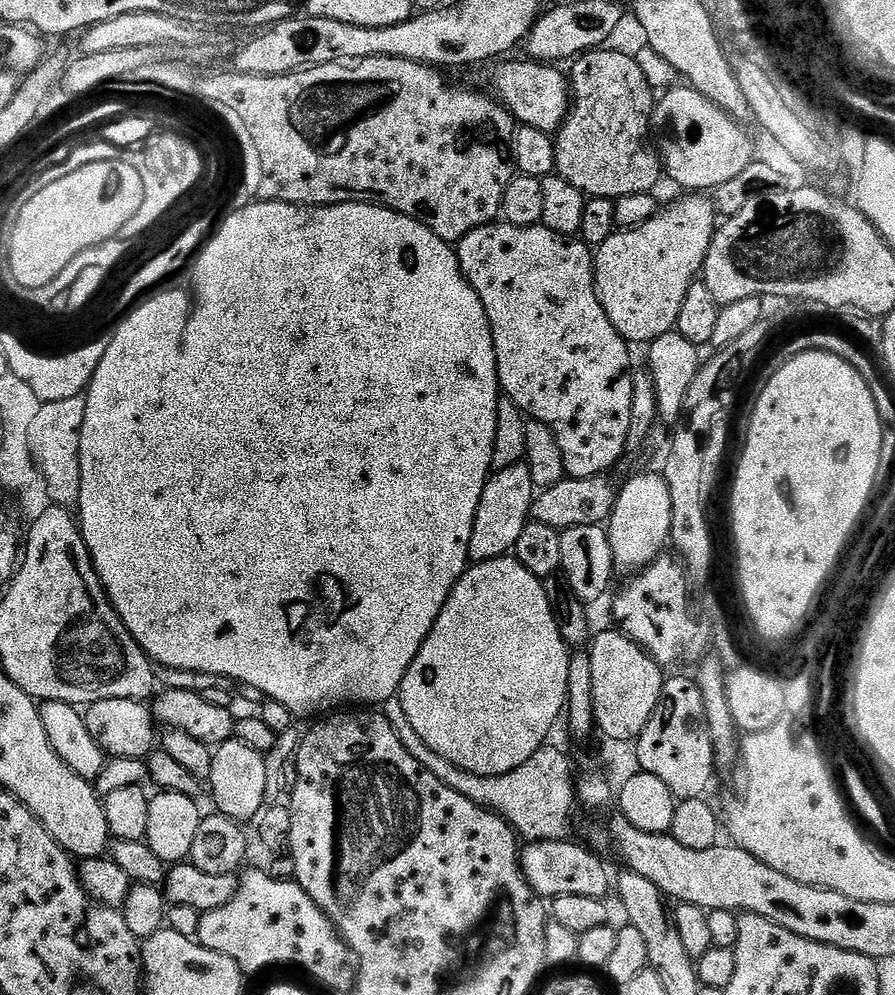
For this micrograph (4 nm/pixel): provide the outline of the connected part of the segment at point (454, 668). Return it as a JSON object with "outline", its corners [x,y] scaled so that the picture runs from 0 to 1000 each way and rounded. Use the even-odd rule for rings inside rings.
{"outline":[[[575,558],[558,559],[551,563],[537,563],[528,566],[523,574],[516,577],[516,581],[507,589],[498,609],[494,609],[494,617],[489,617],[489,625],[480,633],[472,653],[467,653],[467,661],[458,669],[454,681],[447,687],[445,702],[454,714],[454,722],[458,722],[458,730],[463,730],[464,736],[472,741],[472,746],[494,758],[507,770],[516,770],[516,774],[525,774],[525,778],[535,780],[560,780],[588,766],[602,752],[609,751],[612,739],[621,728],[621,723],[627,723],[632,712],[635,702],[635,664],[637,652],[635,646],[628,641],[623,633],[621,616],[617,614],[615,603],[608,592],[608,583],[604,580],[592,577],[583,565],[579,565]]]}

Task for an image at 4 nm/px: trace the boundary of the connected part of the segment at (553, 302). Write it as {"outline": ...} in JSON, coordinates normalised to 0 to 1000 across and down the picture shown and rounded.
{"outline":[[[551,223],[532,229],[525,235],[517,237],[513,243],[508,246],[509,258],[514,264],[514,273],[525,283],[525,287],[534,295],[534,299],[539,299],[539,308],[543,312],[543,320],[547,324],[547,332],[550,333],[550,339],[552,340],[552,352],[554,353],[554,367],[556,368],[556,380],[559,381],[559,389],[562,397],[566,401],[572,402],[581,409],[582,414],[587,419],[606,424],[610,428],[615,428],[615,432],[619,432],[619,440],[623,440],[623,448],[628,448],[628,464],[630,465],[630,473],[638,480],[659,480],[660,478],[674,478],[688,466],[688,462],[693,462],[696,458],[699,458],[699,451],[702,448],[702,437],[704,436],[704,416],[706,415],[706,375],[702,368],[702,343],[696,342],[691,336],[691,332],[686,332],[686,328],[682,324],[682,320],[677,320],[677,312],[673,308],[670,303],[670,296],[666,293],[666,266],[664,264],[664,253],[658,246],[654,245],[651,240],[636,239],[623,235],[619,231],[609,229],[607,227],[600,227],[597,229],[584,229],[583,227],[574,227],[566,223]]]}

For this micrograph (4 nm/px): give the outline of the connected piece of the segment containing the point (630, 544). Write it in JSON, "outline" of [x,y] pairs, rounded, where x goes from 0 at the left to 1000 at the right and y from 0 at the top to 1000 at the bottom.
{"outline":[[[736,473],[720,474],[716,478],[706,478],[689,493],[688,507],[684,510],[684,518],[677,524],[682,549],[686,553],[686,565],[689,576],[709,577],[717,571],[724,570],[730,563],[739,558],[742,550],[747,550],[751,537],[751,506],[749,505],[749,492],[746,485],[742,483]]]}

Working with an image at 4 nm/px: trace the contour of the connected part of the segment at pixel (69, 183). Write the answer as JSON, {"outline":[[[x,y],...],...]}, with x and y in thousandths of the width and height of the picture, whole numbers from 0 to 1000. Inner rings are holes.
{"outline":[[[136,161],[106,162],[92,167],[89,171],[83,172],[83,175],[57,184],[39,196],[23,213],[17,214],[18,226],[11,229],[11,271],[17,282],[29,289],[51,287],[69,275],[69,271],[74,270],[87,255],[133,238],[159,207],[159,201],[159,176],[155,175],[153,166],[142,165]]]}

